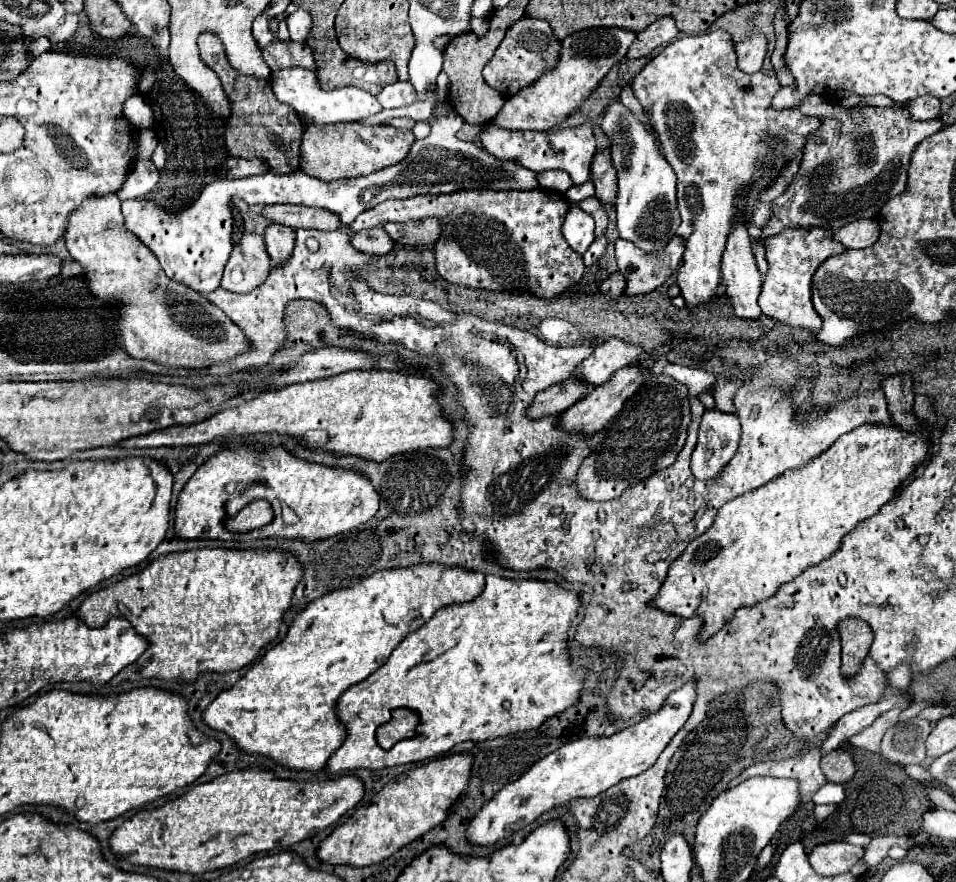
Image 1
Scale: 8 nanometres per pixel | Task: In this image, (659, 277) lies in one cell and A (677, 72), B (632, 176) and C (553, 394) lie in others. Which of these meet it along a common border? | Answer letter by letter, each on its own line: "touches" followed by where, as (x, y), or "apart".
A: touches (683, 253)
B: touches (642, 249)
C: apart

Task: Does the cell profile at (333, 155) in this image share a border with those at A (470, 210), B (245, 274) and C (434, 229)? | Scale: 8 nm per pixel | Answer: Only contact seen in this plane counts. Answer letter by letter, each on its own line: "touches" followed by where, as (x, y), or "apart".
A: apart
B: apart
C: apart

